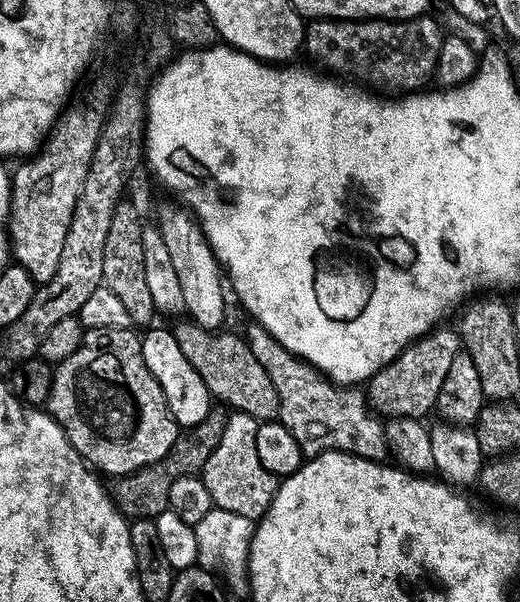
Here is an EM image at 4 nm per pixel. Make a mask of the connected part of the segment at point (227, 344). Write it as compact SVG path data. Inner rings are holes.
M183 320L179 327L174 327L173 333L177 344L181 344L181 352L185 352L185 360L189 360L197 376L205 380L212 399L219 401L220 398L228 402L223 404L232 411L240 410L260 420L271 420L278 415L277 388L273 388L273 380L269 380L269 374L261 368L246 341L243 343L235 334L206 330L190 320Z

